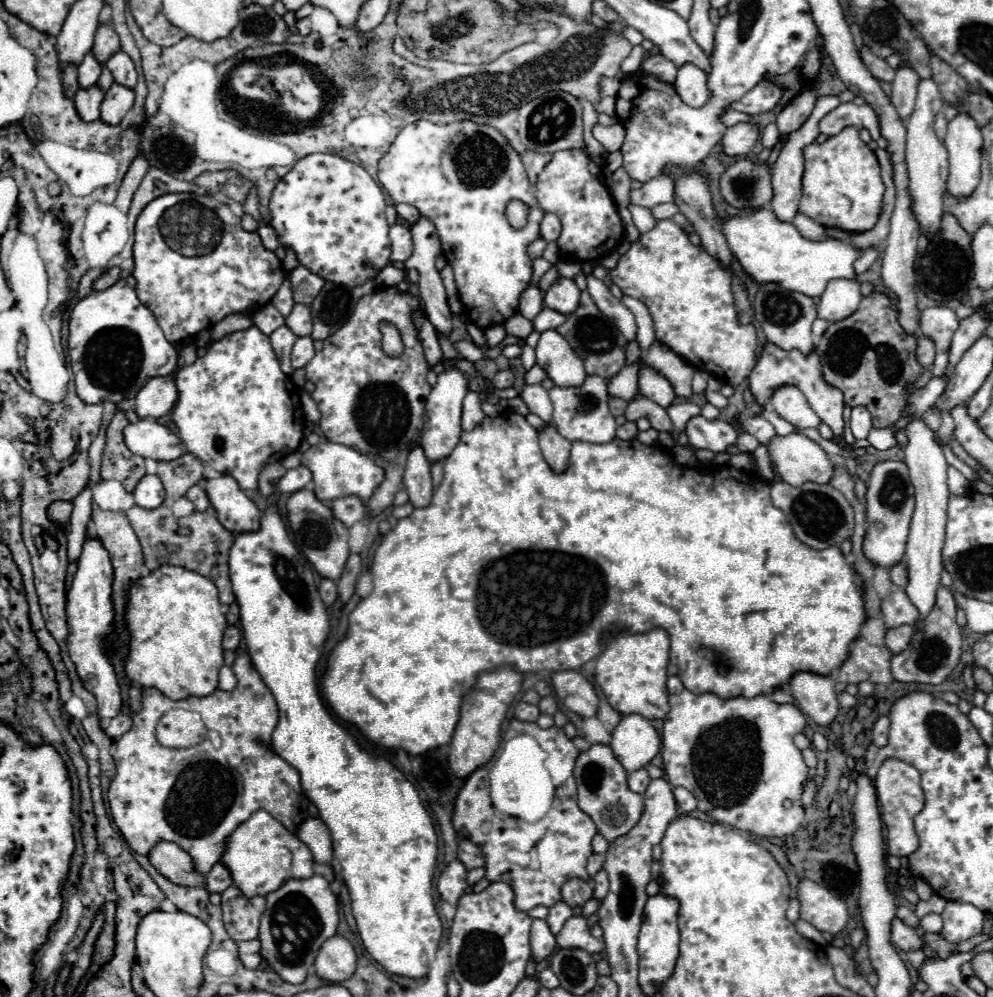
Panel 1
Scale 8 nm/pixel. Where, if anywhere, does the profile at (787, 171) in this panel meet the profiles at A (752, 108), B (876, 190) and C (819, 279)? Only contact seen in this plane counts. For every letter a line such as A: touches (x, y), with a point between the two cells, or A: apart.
A: apart
B: touches (803, 173)
C: touches (777, 216)

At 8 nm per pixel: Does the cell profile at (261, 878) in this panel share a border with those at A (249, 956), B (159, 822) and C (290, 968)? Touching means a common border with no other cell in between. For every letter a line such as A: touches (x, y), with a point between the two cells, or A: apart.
A: apart
B: touches (247, 819)
C: touches (287, 880)

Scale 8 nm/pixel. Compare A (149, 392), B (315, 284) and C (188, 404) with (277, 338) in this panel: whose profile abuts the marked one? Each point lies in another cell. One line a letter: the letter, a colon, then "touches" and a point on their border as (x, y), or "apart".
A: apart
B: apart
C: touches (277, 358)

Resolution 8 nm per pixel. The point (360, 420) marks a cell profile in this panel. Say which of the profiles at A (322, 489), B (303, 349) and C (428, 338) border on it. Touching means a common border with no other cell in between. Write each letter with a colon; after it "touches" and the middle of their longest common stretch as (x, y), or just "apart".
A: touches (351, 448)
B: touches (310, 360)
C: touches (419, 338)

